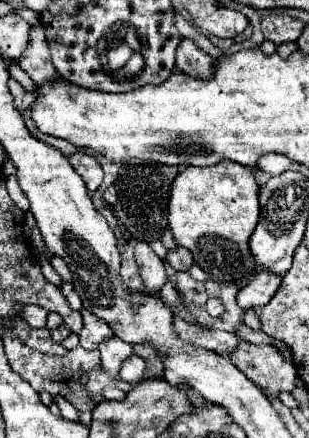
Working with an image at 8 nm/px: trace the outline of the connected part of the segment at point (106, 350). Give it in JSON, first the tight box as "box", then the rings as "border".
{"box":[98,336,132,376],"border":[[[112,336],[108,340],[104,340],[98,346],[100,354],[102,354],[102,366],[110,376],[118,376],[120,372],[120,364],[122,360],[126,360],[128,356],[132,356],[132,344],[122,342],[118,336]]]}

